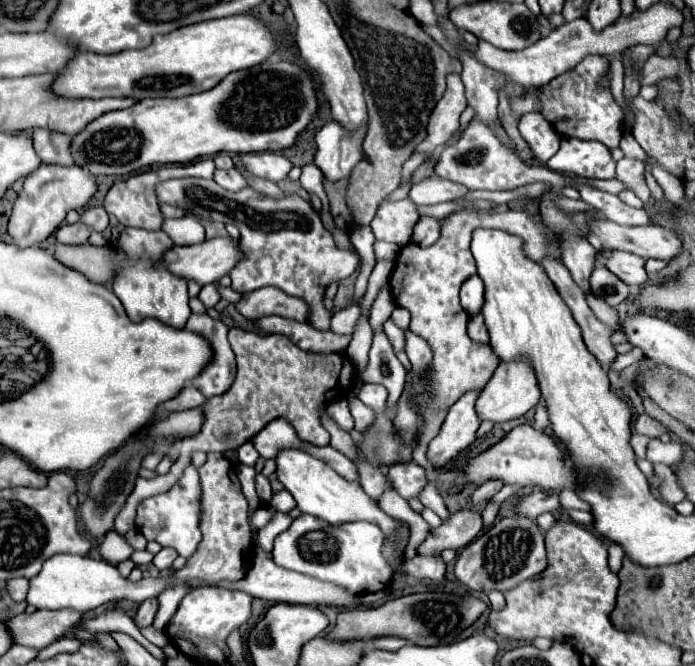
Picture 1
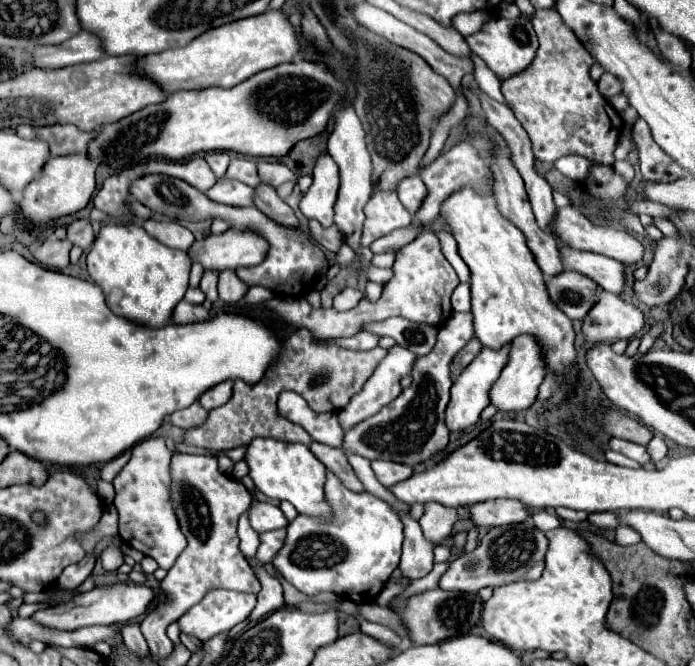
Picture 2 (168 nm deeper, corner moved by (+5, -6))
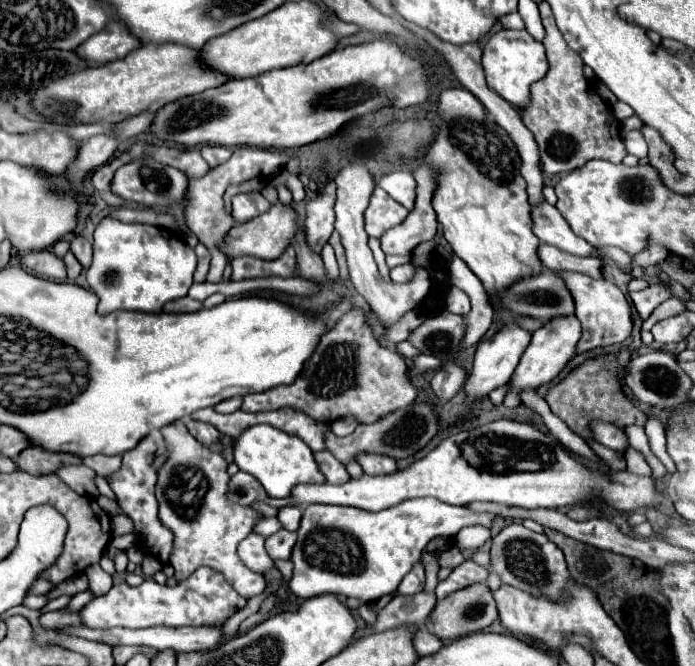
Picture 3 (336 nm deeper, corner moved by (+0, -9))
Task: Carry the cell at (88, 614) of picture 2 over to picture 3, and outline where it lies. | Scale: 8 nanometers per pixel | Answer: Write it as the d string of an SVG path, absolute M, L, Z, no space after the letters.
M199 567L189 579L177 583L175 587L159 585L153 579L145 579L139 587L129 587L127 583L113 585L107 595L95 597L89 605L81 609L81 619L87 627L93 629L111 629L111 627L127 627L127 629L145 629L145 627L203 627L203 625L223 625L231 615L245 607L247 599L237 595L231 583L225 577L211 569Z

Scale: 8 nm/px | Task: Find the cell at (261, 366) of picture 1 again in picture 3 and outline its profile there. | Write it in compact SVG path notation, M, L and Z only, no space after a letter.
M353 307L343 315L337 325L323 335L317 351L305 363L297 381L289 387L279 385L275 389L253 393L243 397L243 411L271 411L271 409L299 409L319 423L333 423L335 419L353 415L359 423L375 423L387 413L403 407L411 407L421 387L417 387L407 375L405 359L379 345L373 337L373 329L365 323L361 309Z

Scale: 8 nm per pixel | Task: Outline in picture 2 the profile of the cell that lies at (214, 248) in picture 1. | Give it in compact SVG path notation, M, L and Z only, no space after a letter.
M226 230L224 234L216 236L210 234L204 240L198 240L188 250L192 262L202 264L204 272L224 272L224 270L238 270L256 266L266 258L268 242L256 232L236 232Z

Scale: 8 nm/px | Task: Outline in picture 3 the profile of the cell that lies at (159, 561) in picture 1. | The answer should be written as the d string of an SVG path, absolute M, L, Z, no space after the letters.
M147 555L145 559L143 559L143 565L141 565L141 571L143 571L143 575L145 577L151 577L155 571L159 571L163 565L161 565L161 561L159 559L155 559L155 557L151 557L151 555Z

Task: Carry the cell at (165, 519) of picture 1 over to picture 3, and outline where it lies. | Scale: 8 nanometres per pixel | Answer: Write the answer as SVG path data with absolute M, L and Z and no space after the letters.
M151 437L141 439L141 443L133 449L127 451L123 455L123 465L119 471L107 475L107 483L113 489L119 507L133 519L135 525L135 535L139 537L141 545L143 545L143 535L145 535L145 547L147 551L157 557L161 563L167 563L169 559L169 551L173 547L173 535L169 535L169 531L165 531L165 527L161 527L161 521L157 519L157 499L155 499L155 483L157 483L157 471L151 467L153 457L155 457L155 441Z

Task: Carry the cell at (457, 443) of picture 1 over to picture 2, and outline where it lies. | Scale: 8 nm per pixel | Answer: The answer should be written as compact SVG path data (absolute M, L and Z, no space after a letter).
M504 346L502 350L482 348L476 360L468 364L464 374L460 374L458 380L452 384L452 400L448 402L448 408L446 408L446 426L450 432L462 432L478 422L480 412L490 404L488 390L492 388L494 380L500 376L502 366L506 364L506 356L508 356L508 346Z

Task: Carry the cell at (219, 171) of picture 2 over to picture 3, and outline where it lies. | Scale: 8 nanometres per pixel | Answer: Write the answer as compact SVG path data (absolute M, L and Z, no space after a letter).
M203 145L203 147L201 147L201 155L203 155L203 159L205 159L211 167L215 167L215 165L225 163L225 159L229 159L231 149L229 149L229 147L221 147L221 145Z

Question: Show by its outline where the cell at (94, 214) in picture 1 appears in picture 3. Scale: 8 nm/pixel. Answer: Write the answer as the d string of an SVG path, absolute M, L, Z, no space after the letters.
M81 235L71 239L71 253L77 257L77 261L83 265L83 269L87 269L91 265L91 243L85 241Z

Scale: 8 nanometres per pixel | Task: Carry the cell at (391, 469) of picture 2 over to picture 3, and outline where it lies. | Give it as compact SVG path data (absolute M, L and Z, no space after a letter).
M359 453L359 455L355 455L355 461L369 475L379 475L379 473L397 469L397 463L391 457L379 455L379 453Z

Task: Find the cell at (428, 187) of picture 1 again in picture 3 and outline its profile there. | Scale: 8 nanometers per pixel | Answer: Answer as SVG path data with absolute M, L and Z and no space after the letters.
M393 171L379 179L379 187L383 187L397 203L405 209L413 209L415 205L415 179L409 171Z

